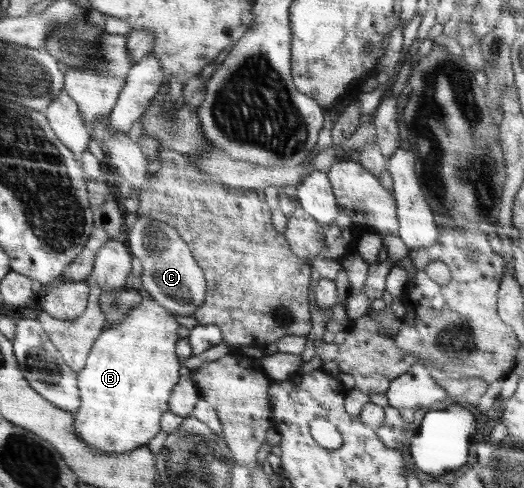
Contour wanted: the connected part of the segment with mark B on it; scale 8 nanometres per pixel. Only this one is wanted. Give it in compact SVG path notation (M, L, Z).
M148 296L128 313L128 317L124 317L124 321L100 332L84 367L77 371L81 407L72 413L75 432L87 446L99 452L129 452L148 445L148 441L161 430L162 414L169 410L170 394L181 377L178 371L180 359L175 352L179 338L179 324L174 316Z

